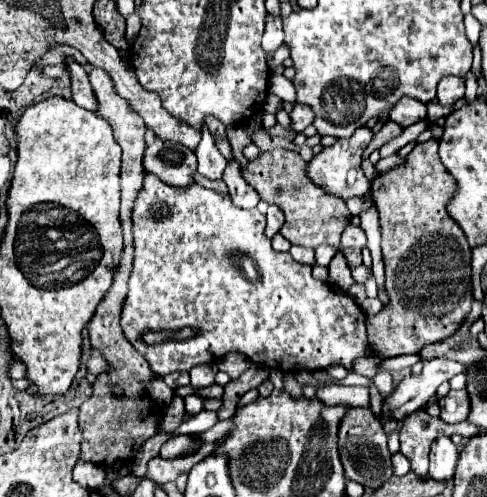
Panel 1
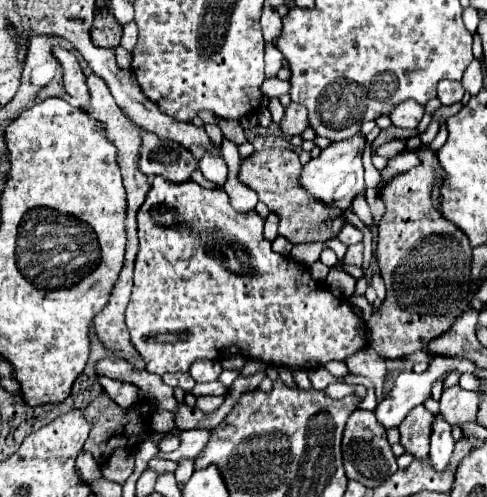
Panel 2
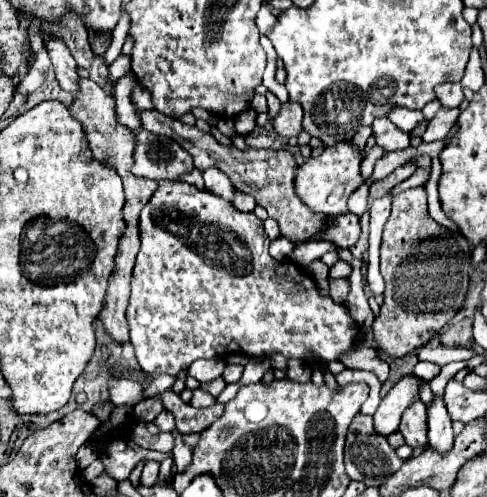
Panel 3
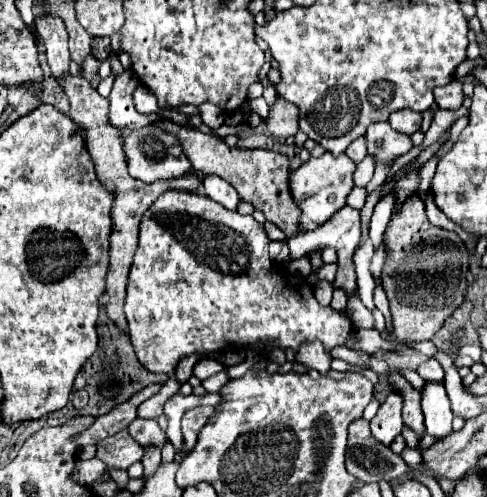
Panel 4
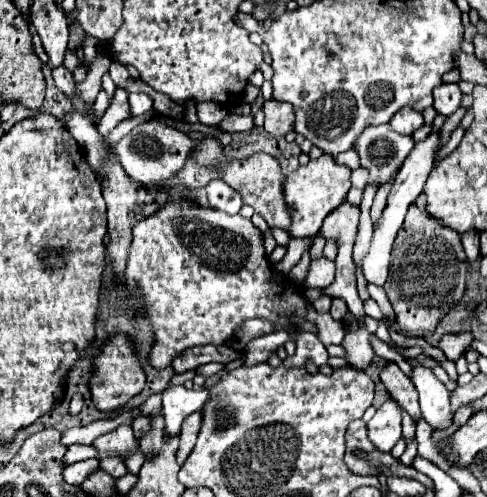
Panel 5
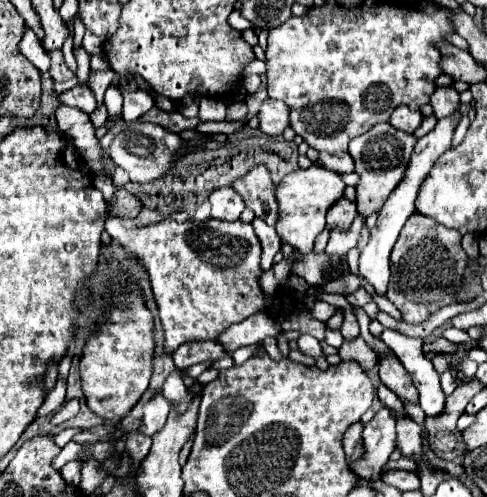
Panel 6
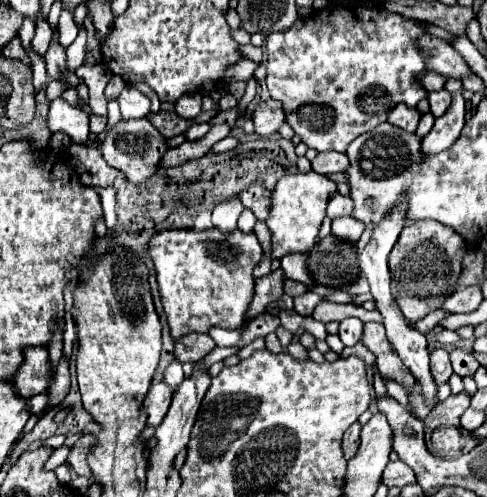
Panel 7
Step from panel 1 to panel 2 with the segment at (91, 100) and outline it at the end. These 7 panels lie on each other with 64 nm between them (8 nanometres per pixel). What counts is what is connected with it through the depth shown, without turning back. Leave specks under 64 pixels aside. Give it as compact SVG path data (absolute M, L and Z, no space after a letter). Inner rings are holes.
M52 48L54 58L60 62L62 66L62 78L64 78L64 88L66 92L72 96L76 106L84 106L88 104L88 88L86 88L86 76L82 74L82 68L76 60L76 56L66 50L66 48Z

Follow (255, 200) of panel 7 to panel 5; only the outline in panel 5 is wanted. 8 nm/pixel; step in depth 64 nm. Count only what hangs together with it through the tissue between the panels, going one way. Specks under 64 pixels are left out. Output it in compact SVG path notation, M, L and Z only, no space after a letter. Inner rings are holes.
M258 152L252 158L244 162L226 162L222 180L226 180L244 200L244 204L252 206L256 214L260 214L270 228L288 228L288 210L284 208L284 198L282 198L282 172L280 164L276 158Z

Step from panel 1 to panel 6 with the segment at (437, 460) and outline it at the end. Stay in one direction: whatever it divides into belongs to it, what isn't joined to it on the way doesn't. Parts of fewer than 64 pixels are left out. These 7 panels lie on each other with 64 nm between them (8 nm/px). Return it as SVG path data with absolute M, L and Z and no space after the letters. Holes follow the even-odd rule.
M394 328L382 332L382 342L400 358L404 368L414 380L414 386L420 392L420 408L426 416L438 416L444 410L444 392L440 388L440 376L432 368L432 362L426 358L422 338L410 338Z

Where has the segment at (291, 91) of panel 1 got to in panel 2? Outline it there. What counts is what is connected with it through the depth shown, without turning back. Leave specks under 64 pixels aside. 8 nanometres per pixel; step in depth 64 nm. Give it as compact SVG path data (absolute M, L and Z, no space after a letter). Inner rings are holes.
M276 77L265 80L261 86L261 91L267 97L280 97L284 94L289 94L290 83L288 80L280 80Z

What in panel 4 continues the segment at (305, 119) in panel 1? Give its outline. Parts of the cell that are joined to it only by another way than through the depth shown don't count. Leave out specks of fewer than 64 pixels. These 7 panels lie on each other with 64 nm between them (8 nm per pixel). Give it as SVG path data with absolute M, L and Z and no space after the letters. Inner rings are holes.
M278 98L268 112L266 128L270 134L288 138L298 132L298 108L294 104L288 104L286 100Z

